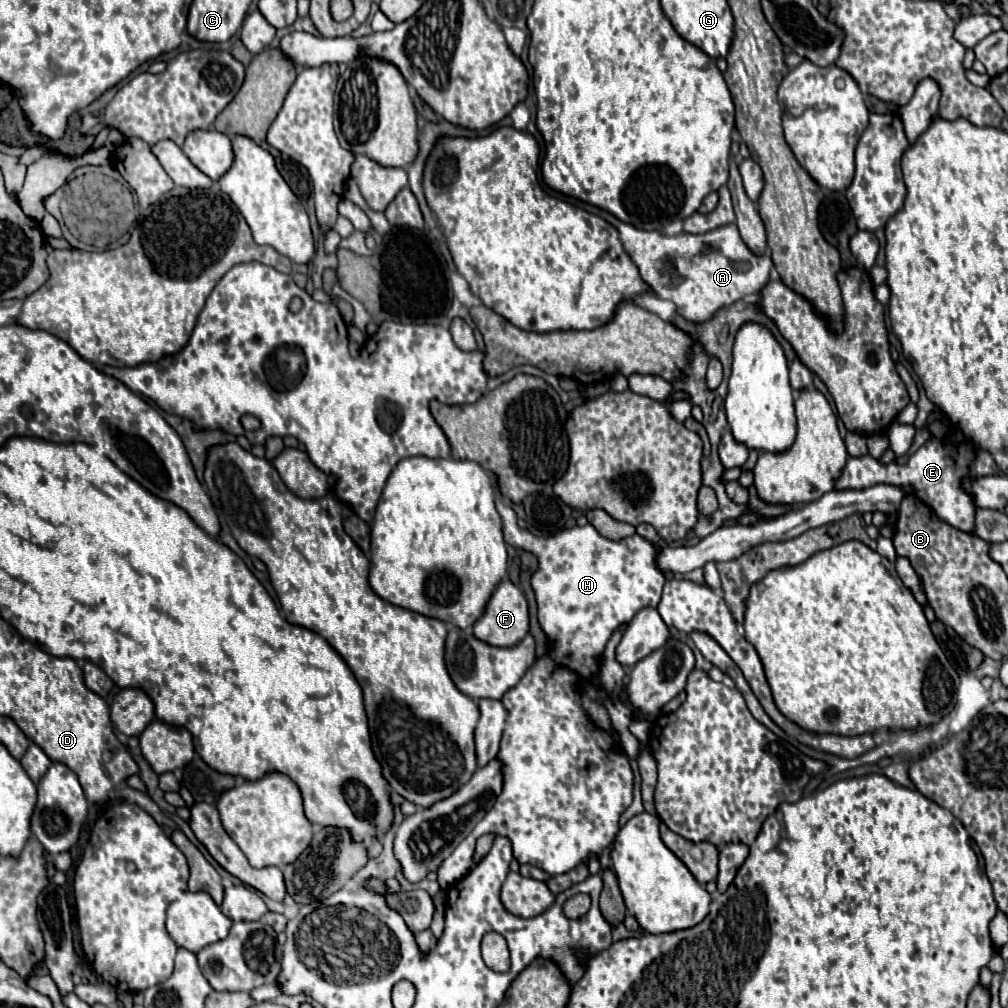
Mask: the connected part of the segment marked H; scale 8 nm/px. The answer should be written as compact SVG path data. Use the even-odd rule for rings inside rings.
M493 475L495 503L503 519L503 535L507 545L515 545L521 551L529 551L539 559L539 569L531 577L531 587L537 599L537 615L541 629L549 639L549 653L535 661L535 665L521 677L517 687L503 695L503 705L509 711L507 727L503 731L499 759L505 763L503 793L497 797L493 809L475 825L471 835L459 843L459 847L443 859L437 871L437 883L447 889L469 873L473 863L473 849L477 837L495 833L509 837L513 853L519 863L529 863L543 869L549 875L567 873L581 861L587 861L591 853L601 855L603 849L615 841L619 831L619 817L633 801L633 771L627 755L617 749L619 735L613 731L609 713L601 705L607 697L601 681L601 655L611 633L621 625L629 623L633 615L643 607L657 607L665 575L655 567L655 549L643 537L633 535L621 541L611 541L599 535L591 525L571 527L553 537L537 537L517 525L515 511L503 503L503 495Z

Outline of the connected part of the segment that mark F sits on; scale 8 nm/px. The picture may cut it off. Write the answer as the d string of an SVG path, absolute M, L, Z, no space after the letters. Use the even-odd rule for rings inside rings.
M509 579L499 581L485 605L485 613L473 625L473 635L495 647L511 647L519 643L527 635L527 631L529 631L529 611L525 595Z

